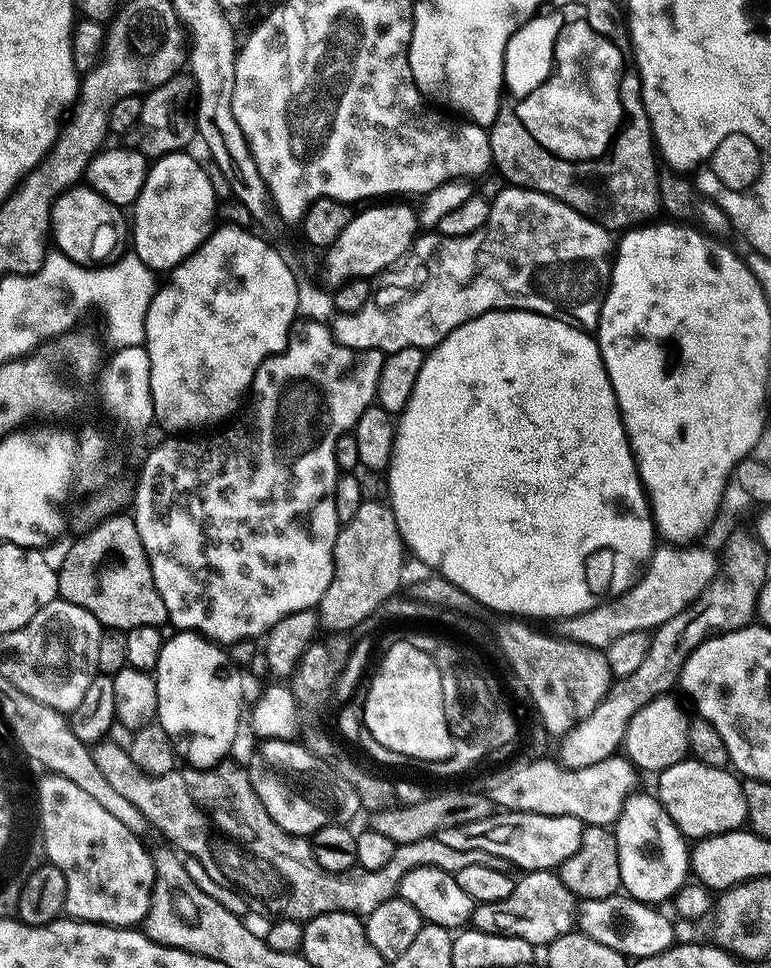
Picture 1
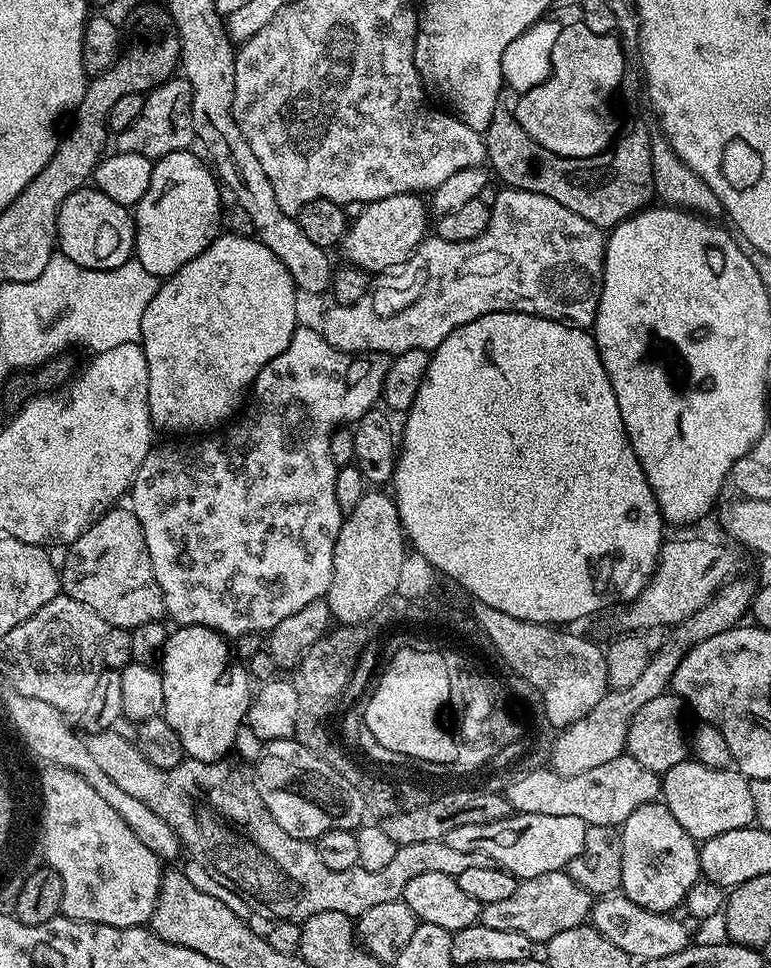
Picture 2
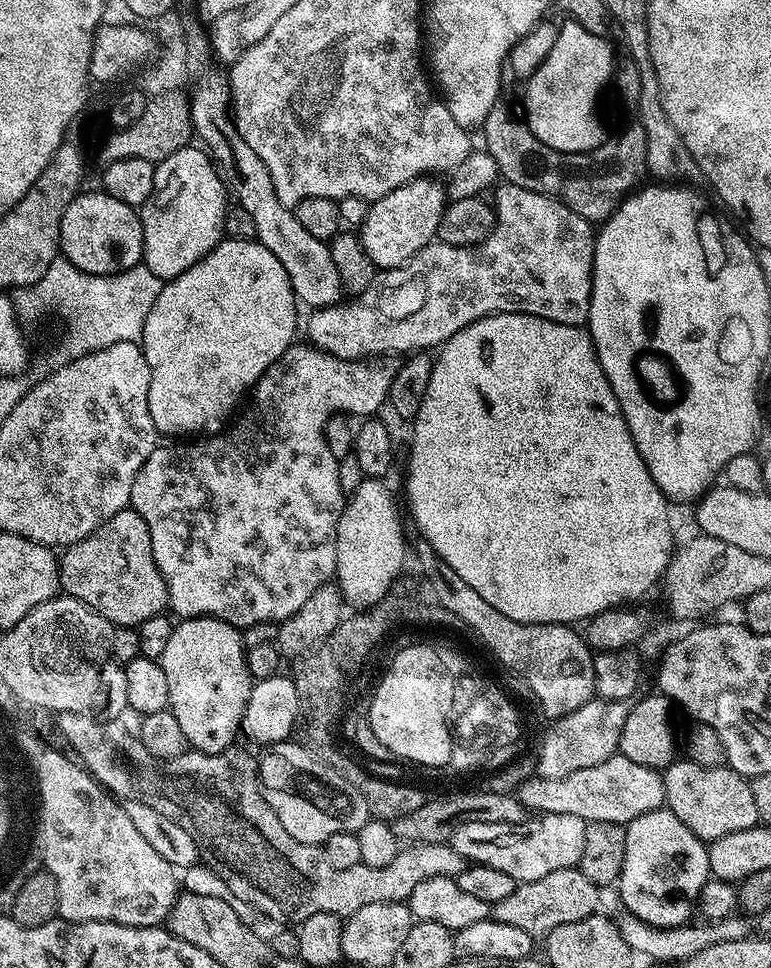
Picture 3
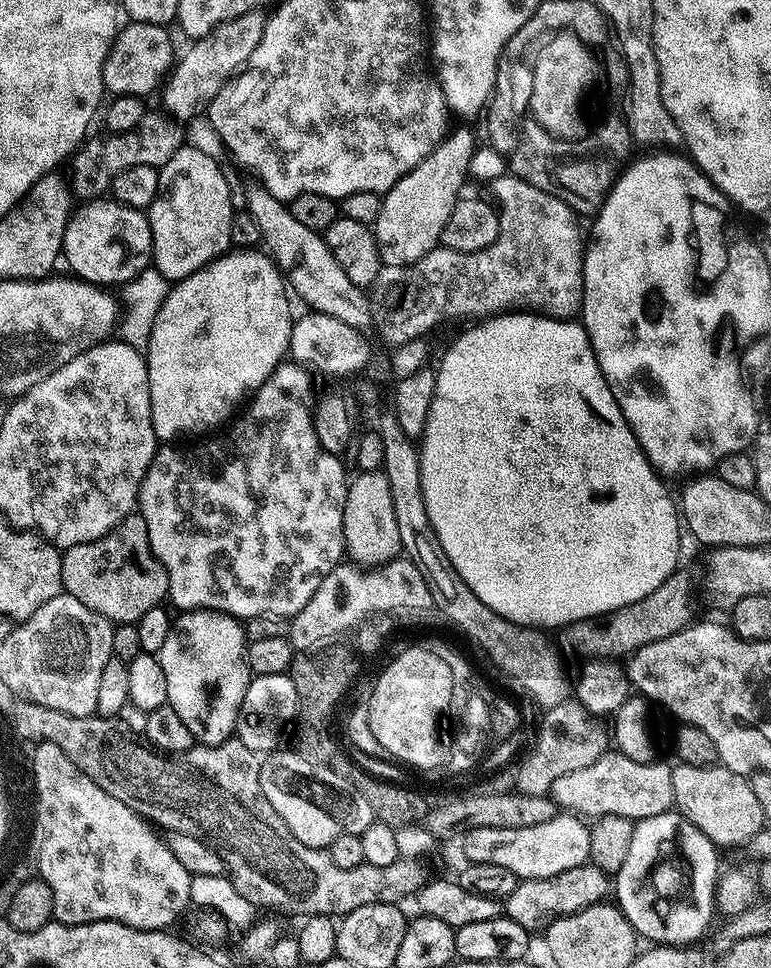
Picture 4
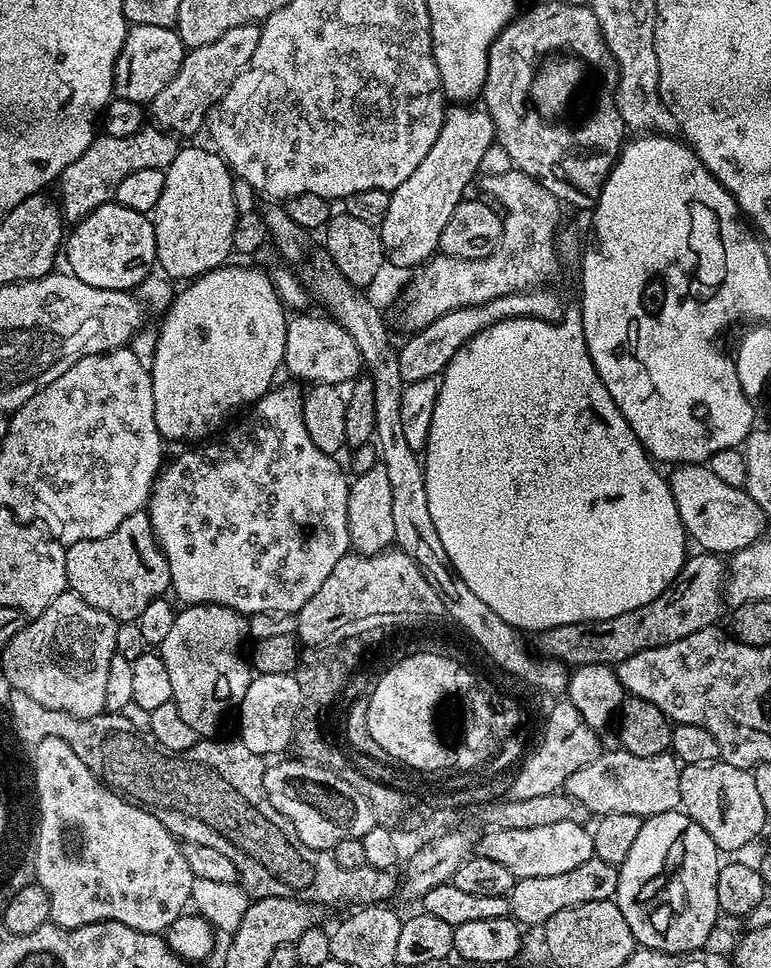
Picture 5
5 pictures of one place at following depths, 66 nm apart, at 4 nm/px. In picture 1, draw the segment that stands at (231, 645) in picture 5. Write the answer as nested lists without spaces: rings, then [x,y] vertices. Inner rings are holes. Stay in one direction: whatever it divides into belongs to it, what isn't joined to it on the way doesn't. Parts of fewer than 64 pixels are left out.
[[[177,631],[176,636],[169,635],[162,646],[162,654],[158,654],[158,666],[154,673],[156,677],[156,689],[158,690],[158,710],[156,711],[156,720],[166,730],[170,742],[176,747],[176,755],[187,767],[190,768],[215,768],[217,764],[225,759],[224,756],[232,748],[232,743],[236,740],[236,735],[240,732],[240,715],[245,715],[246,700],[244,704],[244,676],[245,673],[236,667],[236,663],[229,658],[227,651],[215,640],[208,640],[198,632]]]

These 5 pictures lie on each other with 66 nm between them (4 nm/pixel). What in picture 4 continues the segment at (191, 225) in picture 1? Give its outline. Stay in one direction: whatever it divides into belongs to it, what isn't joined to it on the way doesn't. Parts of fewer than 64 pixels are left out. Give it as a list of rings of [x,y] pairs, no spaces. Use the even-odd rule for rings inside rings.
[[[180,147],[174,158],[170,158],[170,162],[159,169],[158,194],[146,210],[152,235],[152,264],[169,282],[186,279],[233,247],[230,238],[230,218],[234,211],[232,188],[228,185],[219,162],[210,153],[203,152],[200,148],[188,147]]]

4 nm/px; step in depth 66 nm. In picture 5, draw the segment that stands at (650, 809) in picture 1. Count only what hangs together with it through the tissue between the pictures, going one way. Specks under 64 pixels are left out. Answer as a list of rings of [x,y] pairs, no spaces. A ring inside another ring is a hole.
[[[682,810],[650,816],[641,823],[638,838],[634,838],[634,846],[630,846],[630,854],[626,854],[618,866],[620,877],[614,897],[639,947],[659,952],[699,952],[707,945],[704,943],[711,938],[712,931],[717,931],[721,915],[716,889],[722,867],[720,856],[722,852],[714,838]]]

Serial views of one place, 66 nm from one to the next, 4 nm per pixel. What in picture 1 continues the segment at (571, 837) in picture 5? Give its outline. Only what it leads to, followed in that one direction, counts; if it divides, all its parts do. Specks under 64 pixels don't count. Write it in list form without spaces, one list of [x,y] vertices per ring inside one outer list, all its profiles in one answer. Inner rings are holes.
[[[496,810],[478,822],[466,822],[457,828],[443,828],[438,835],[440,841],[453,850],[486,850],[486,854],[498,854],[498,858],[506,858],[513,869],[547,872],[559,869],[566,858],[578,850],[585,827],[581,820],[573,816]]]

